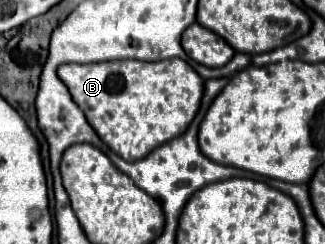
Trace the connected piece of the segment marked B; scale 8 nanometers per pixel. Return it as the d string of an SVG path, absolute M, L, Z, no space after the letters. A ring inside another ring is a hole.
M184 60L62 64L58 78L66 84L72 100L86 114L100 140L126 160L144 158L154 146L168 142L174 134L182 134L194 120L204 92L204 80Z

